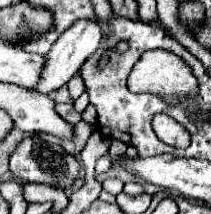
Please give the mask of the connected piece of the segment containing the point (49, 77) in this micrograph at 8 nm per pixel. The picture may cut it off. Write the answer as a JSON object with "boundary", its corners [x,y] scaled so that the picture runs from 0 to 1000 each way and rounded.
{"boundary":[[[370,89],[332,117],[218,257],[209,350],[171,407],[190,435],[246,435],[313,397],[322,369],[379,332],[398,276],[417,276],[474,210],[474,107],[427,89]]]}

